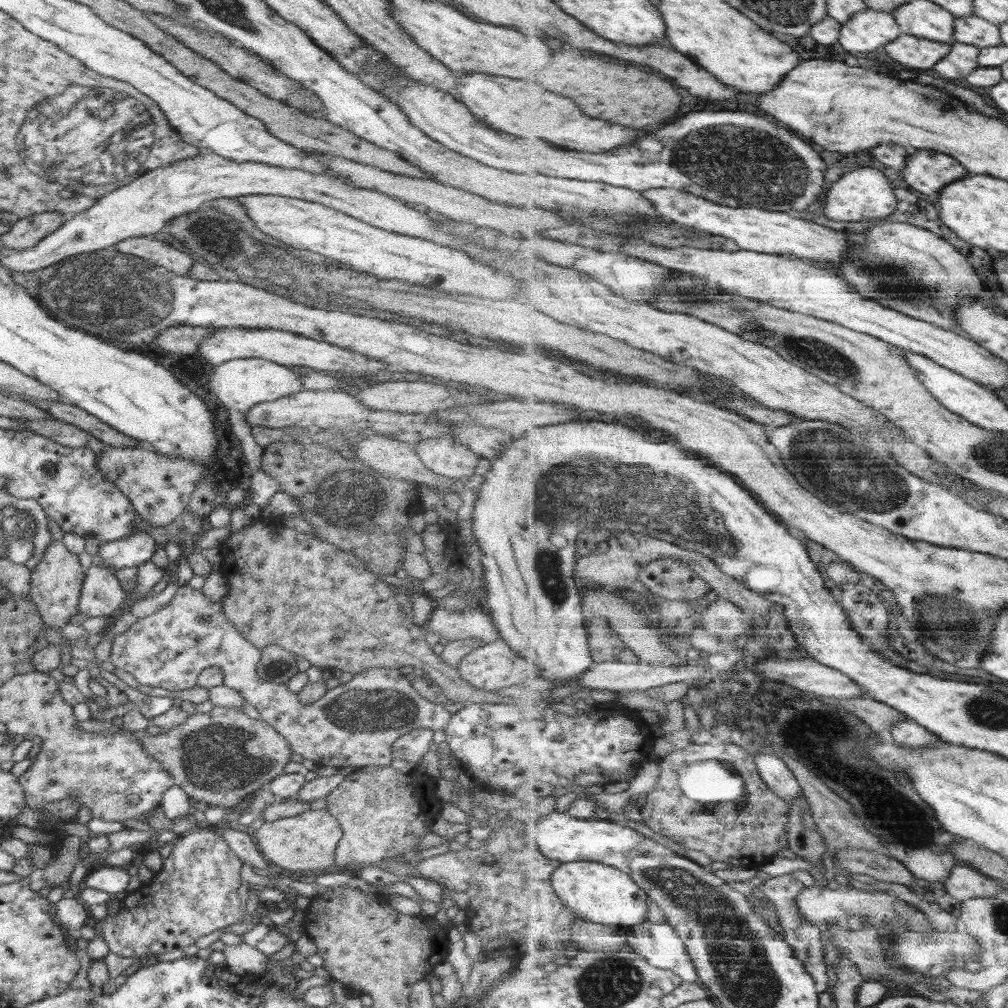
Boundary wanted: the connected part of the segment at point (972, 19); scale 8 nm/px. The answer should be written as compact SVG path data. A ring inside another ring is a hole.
M976 14L957 18L956 40L960 43L976 45L981 48L1004 45L1000 25Z

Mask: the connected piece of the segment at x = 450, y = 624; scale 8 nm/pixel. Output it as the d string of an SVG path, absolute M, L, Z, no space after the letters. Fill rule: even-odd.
M434 608L425 625L425 628L428 627L448 641L478 638L488 644L501 639L491 616L482 609L452 612L444 608Z

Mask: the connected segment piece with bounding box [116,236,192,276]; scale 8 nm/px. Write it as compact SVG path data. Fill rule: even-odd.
M137 236L126 238L126 240L118 242L116 246L123 254L140 256L140 258L152 261L177 276L187 276L188 270L192 266L192 258L188 254L184 254L160 240Z

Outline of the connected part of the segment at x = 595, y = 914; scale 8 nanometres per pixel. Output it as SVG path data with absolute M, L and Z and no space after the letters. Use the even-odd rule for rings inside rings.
M576 861L563 863L554 873L553 888L559 898L582 919L598 924L638 926L650 918L650 899L648 894L635 878L626 871L608 863L598 861Z

